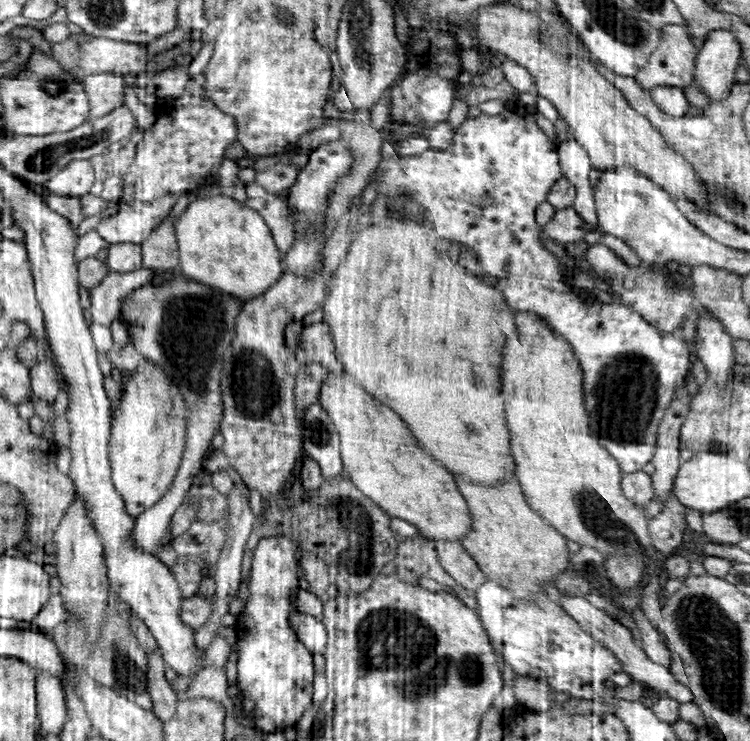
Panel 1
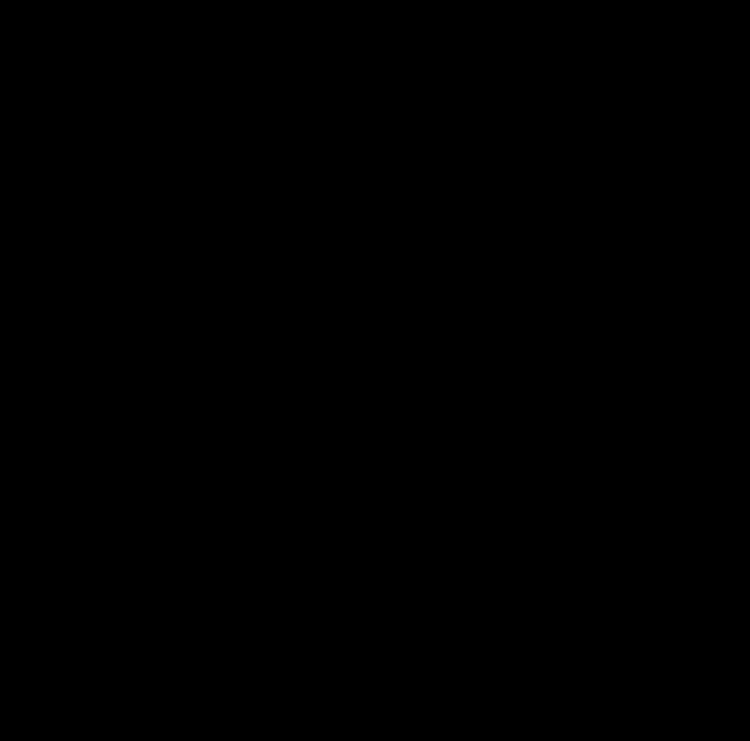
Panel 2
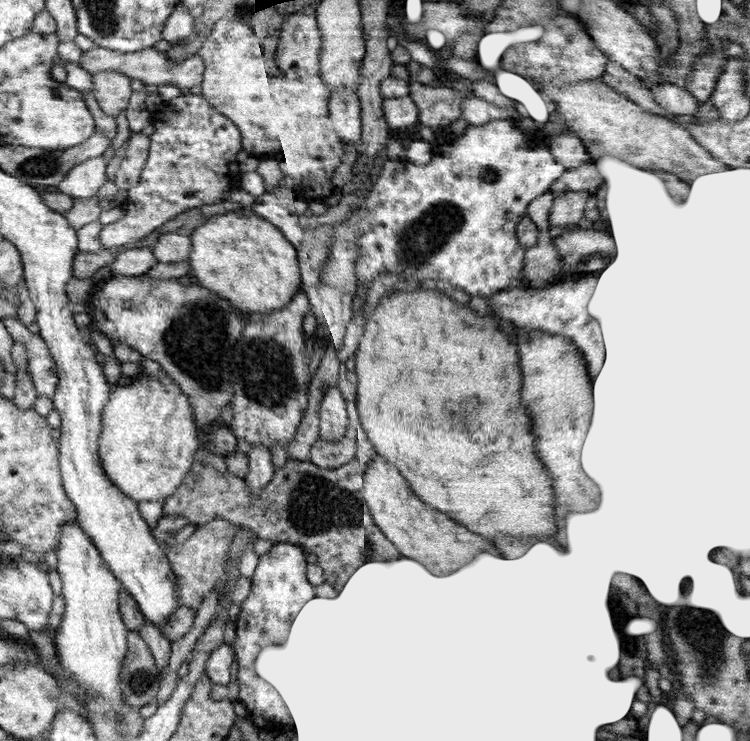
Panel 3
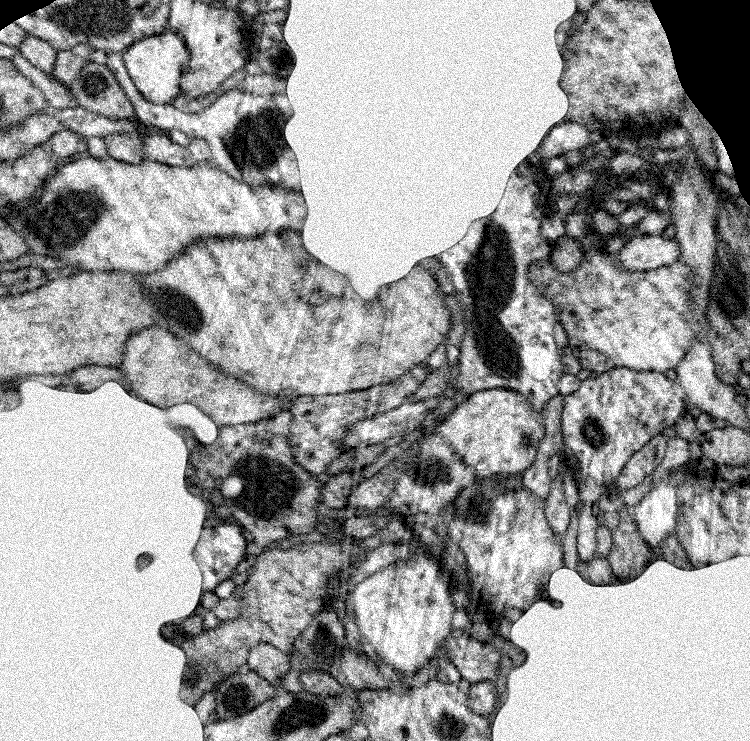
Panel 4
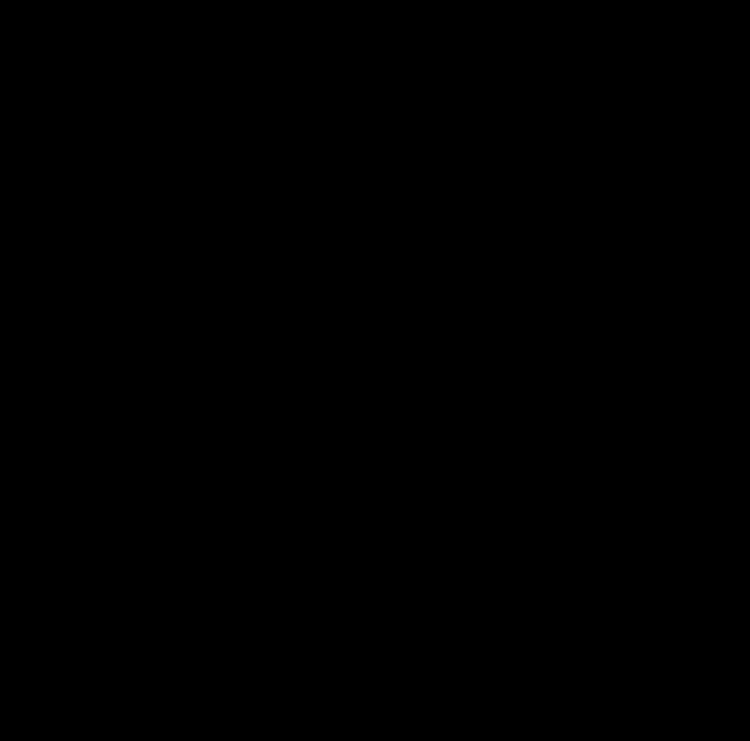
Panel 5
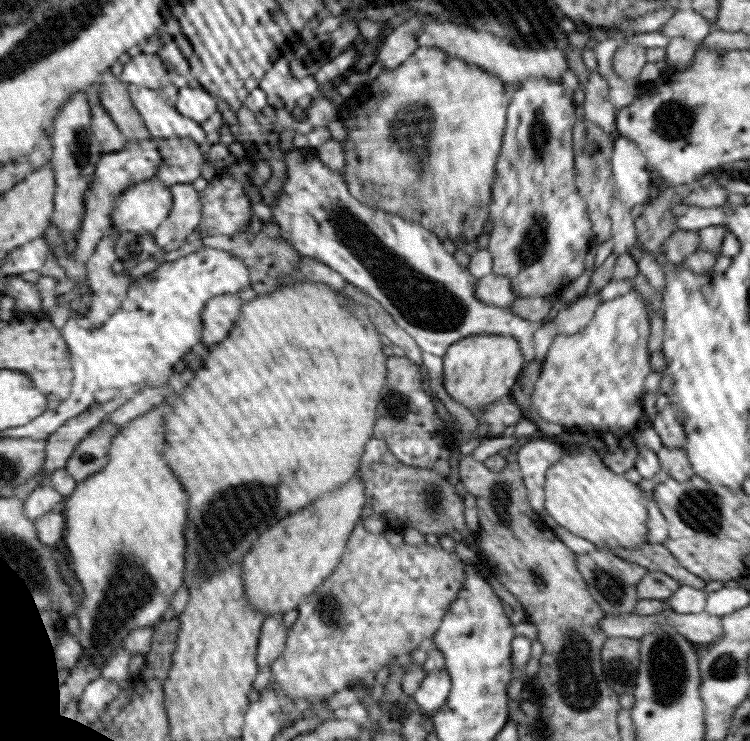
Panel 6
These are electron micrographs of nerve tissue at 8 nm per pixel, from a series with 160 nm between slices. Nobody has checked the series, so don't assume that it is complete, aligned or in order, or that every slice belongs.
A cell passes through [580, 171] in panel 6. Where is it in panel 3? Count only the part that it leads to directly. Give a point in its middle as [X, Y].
[136, 158]

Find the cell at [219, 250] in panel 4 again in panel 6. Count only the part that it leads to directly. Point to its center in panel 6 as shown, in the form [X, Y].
[293, 407]

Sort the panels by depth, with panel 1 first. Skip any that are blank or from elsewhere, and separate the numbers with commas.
1, 3, 4, 6

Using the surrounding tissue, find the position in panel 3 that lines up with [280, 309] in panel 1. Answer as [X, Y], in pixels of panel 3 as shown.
[298, 305]

